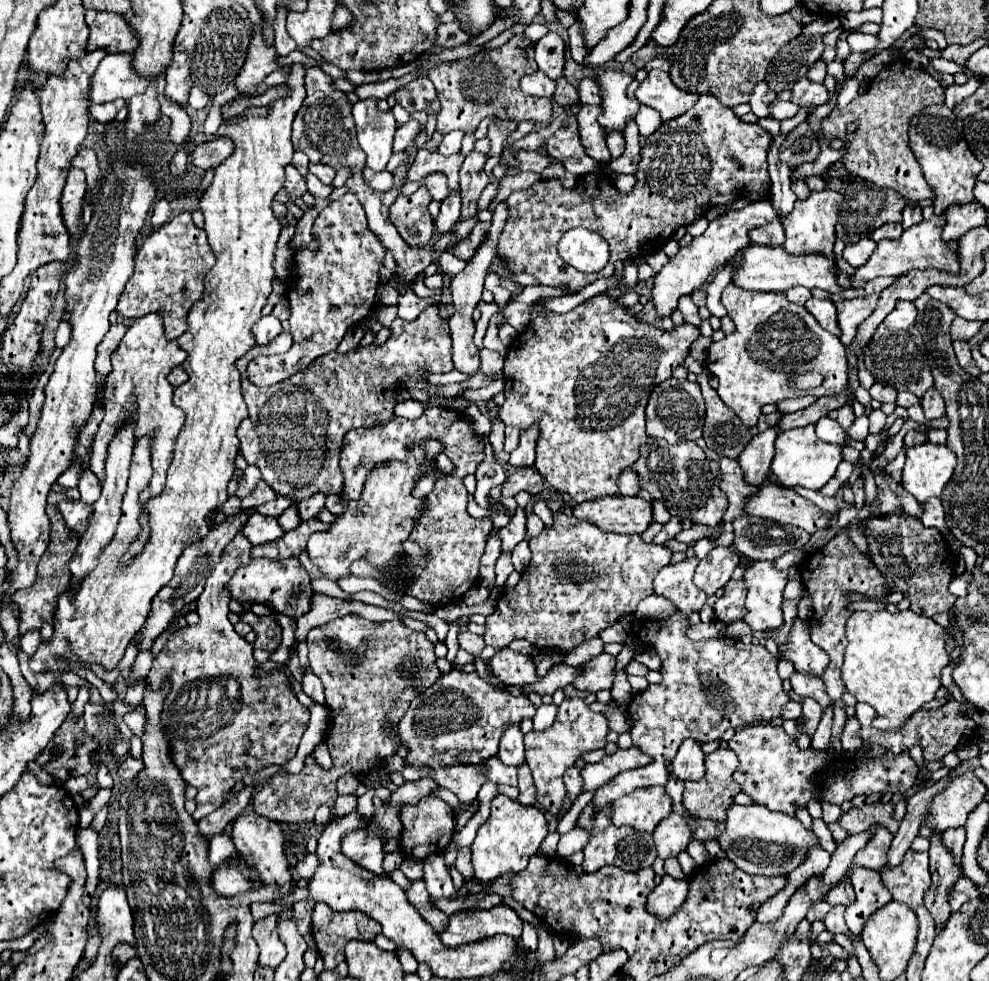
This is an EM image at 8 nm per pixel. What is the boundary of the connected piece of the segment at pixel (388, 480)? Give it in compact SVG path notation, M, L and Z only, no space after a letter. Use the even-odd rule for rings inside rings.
M423 440L411 444L407 460L391 460L375 466L371 474L367 474L360 499L349 500L343 514L333 520L329 530L311 534L307 542L307 554L323 578L333 582L347 578L351 576L351 564L365 558L371 566L389 576L389 580L381 580L387 590L405 596L405 580L401 576L401 566L405 564L403 542L409 538L421 512L425 510L425 498L413 498L413 488L427 474L429 460L435 460L443 448L445 446L437 440Z

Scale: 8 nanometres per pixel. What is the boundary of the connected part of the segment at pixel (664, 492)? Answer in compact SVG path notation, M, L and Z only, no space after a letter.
M663 440L649 442L635 462L633 470L639 474L641 486L655 498L661 500L671 516L691 520L693 524L717 526L727 510L727 496L719 488L721 472L719 464L711 460L695 442L669 444Z

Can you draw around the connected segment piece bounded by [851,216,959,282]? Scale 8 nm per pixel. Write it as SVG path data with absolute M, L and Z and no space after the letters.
M933 216L929 220L923 220L923 222L907 228L899 240L879 240L873 256L867 260L865 266L857 268L857 272L851 280L853 282L869 282L879 276L901 276L907 270L915 270L915 268L925 270L931 266L937 270L947 270L951 274L957 274L959 272L959 256L941 238L943 226L945 226L945 216Z

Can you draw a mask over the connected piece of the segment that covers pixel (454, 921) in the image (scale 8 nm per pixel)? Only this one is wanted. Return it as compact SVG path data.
M495 906L491 910L457 912L451 916L449 926L441 936L447 948L479 942L495 934L507 934L519 938L523 932L523 920L509 906Z

